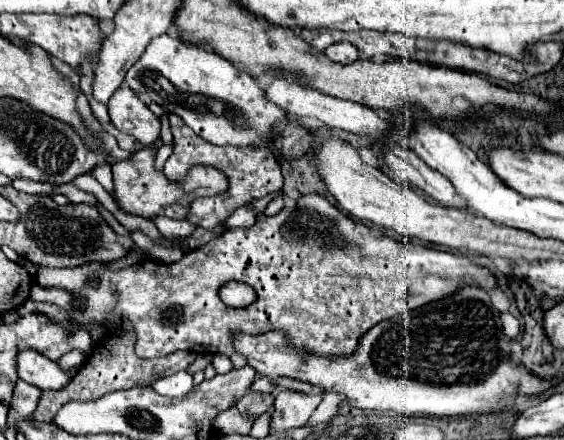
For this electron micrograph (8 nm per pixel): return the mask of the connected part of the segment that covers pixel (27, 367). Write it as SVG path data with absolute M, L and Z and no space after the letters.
M26 350L26 352L20 352L18 354L18 376L28 382L28 384L34 384L38 386L40 390L62 390L66 388L76 372L82 368L76 366L74 372L64 372L58 368L56 362L48 360L46 356L34 352L34 350Z

